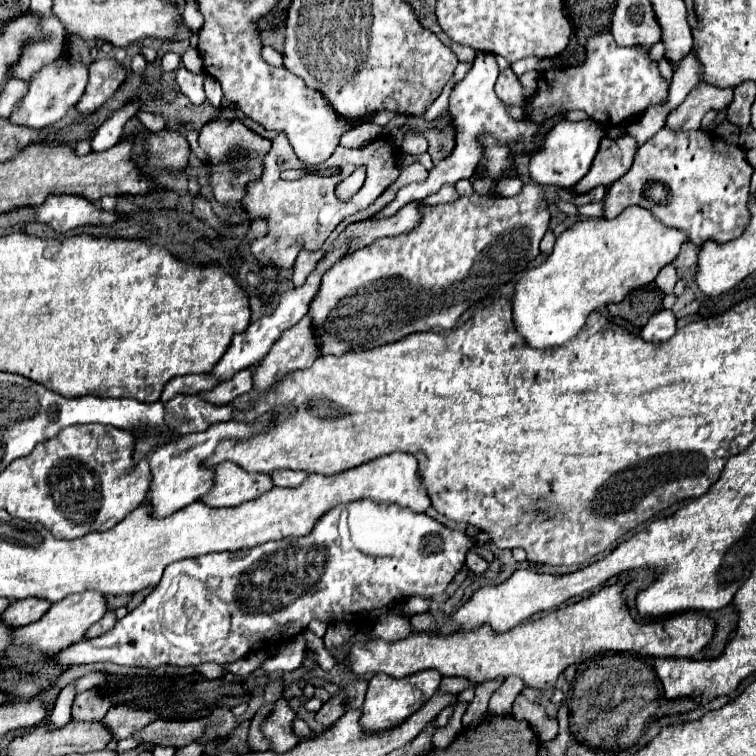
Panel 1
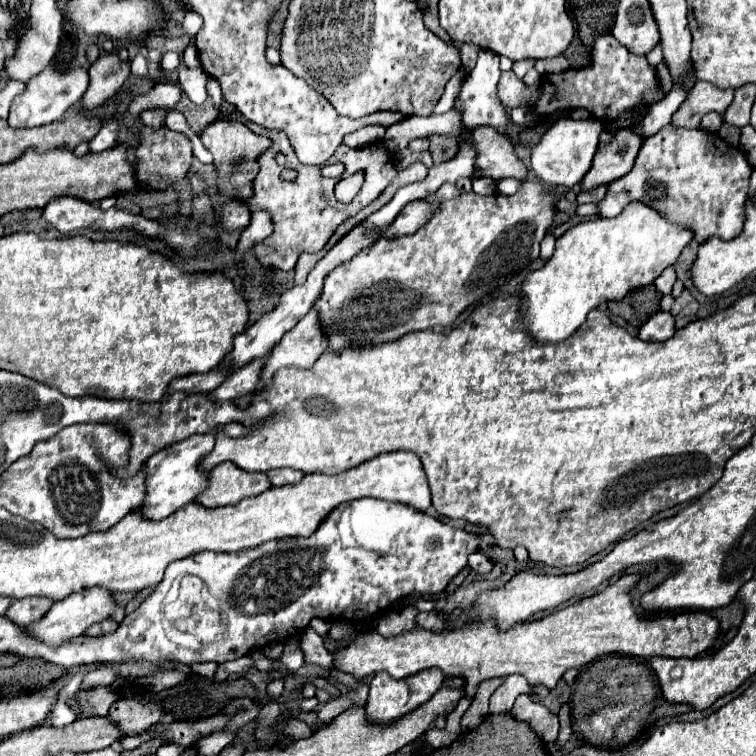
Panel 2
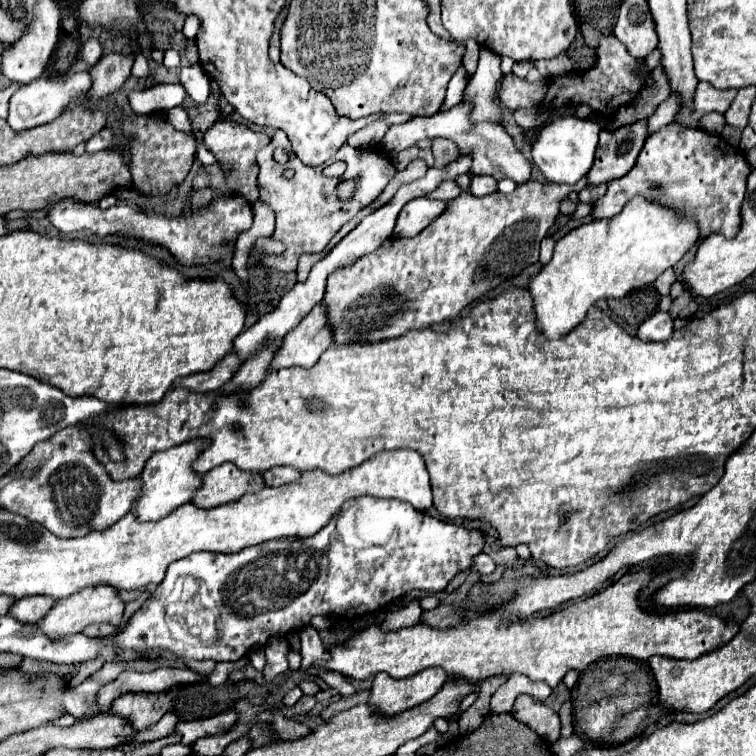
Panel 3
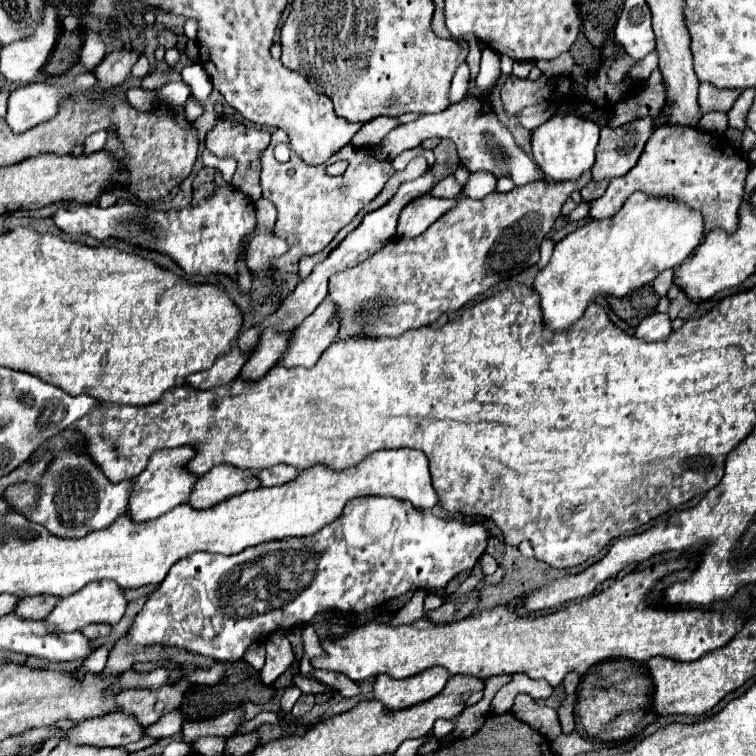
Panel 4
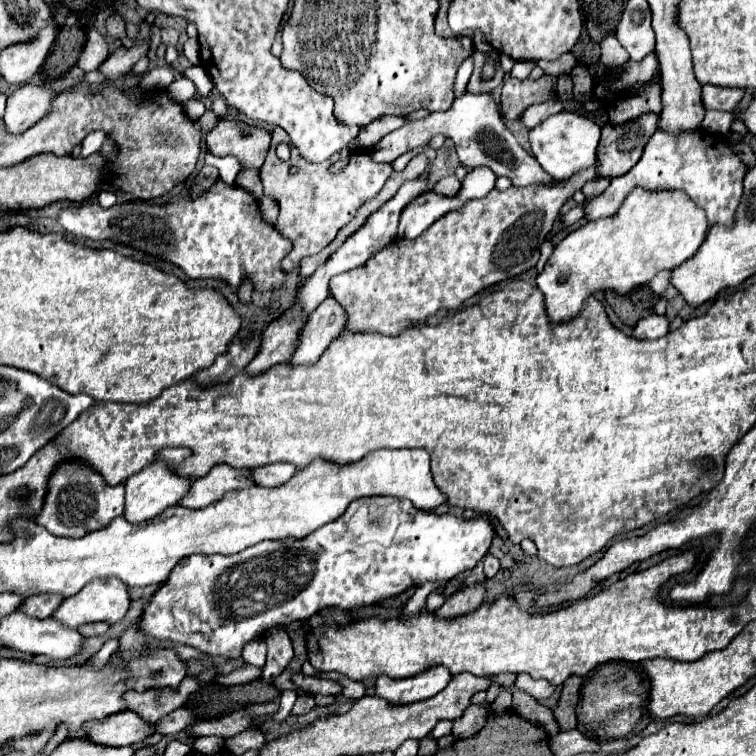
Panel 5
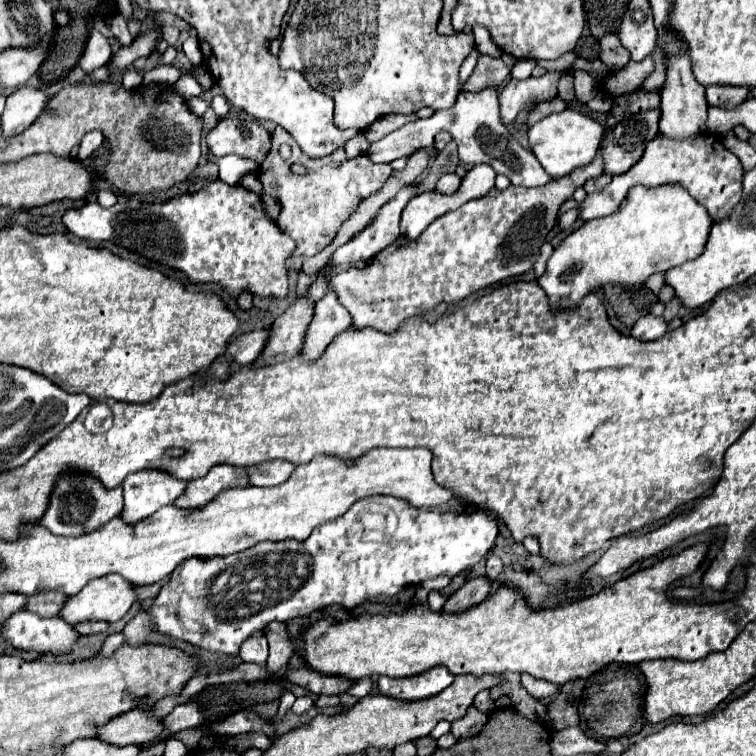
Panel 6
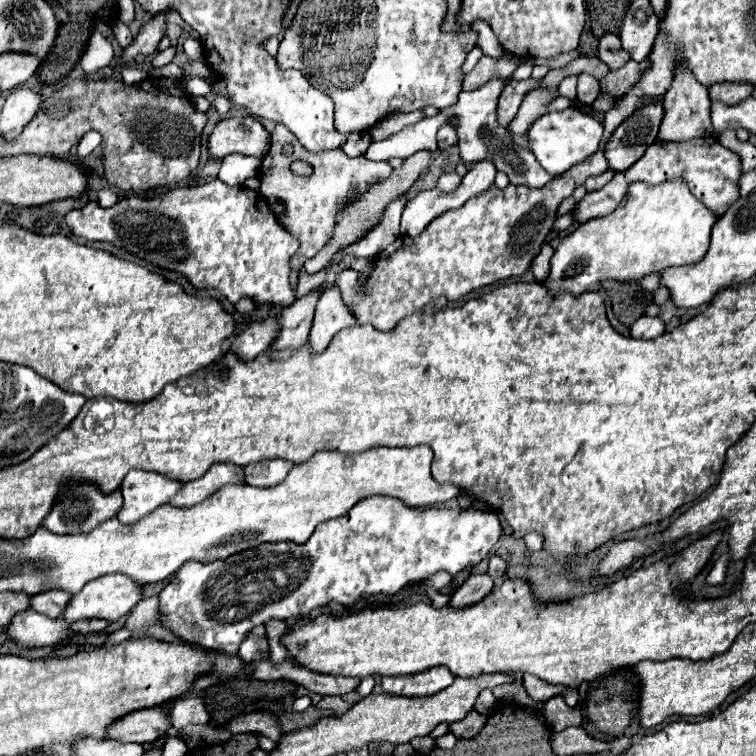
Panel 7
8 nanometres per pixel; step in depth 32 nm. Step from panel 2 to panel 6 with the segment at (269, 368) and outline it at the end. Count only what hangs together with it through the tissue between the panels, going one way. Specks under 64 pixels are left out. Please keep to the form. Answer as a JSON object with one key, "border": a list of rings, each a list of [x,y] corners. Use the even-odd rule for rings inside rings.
{"border":[[[330,288],[324,300],[316,302],[314,318],[306,334],[302,356],[308,360],[316,360],[328,348],[332,338],[350,326],[352,326],[352,316],[348,316],[348,310],[340,304],[336,292],[332,292]]]}

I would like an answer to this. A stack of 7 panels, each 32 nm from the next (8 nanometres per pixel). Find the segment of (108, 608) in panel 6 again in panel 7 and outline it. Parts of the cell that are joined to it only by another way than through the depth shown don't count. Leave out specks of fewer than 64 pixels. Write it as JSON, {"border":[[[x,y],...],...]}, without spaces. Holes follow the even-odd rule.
{"border":[[[120,574],[100,576],[88,582],[76,596],[72,596],[70,604],[64,610],[64,620],[76,622],[84,618],[104,618],[108,622],[116,622],[122,616],[126,616],[142,600],[142,590],[144,586],[136,584],[134,580],[128,580],[128,576],[120,576]]]}

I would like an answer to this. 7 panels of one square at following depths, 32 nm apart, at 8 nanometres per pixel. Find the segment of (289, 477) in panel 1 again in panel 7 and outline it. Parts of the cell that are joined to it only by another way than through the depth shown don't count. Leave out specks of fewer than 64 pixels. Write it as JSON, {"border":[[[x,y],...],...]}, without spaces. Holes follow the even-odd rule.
{"border":[[[260,460],[256,464],[244,466],[244,482],[250,486],[272,486],[284,480],[284,476],[290,472],[292,462],[288,460]]]}

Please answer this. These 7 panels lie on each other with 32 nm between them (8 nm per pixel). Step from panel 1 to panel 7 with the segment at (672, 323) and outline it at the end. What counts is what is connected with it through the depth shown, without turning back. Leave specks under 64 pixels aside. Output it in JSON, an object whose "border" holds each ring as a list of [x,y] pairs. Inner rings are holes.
{"border":[[[642,316],[630,326],[630,336],[640,338],[640,340],[652,340],[652,338],[658,338],[660,334],[664,334],[664,328],[666,326],[660,318]]]}

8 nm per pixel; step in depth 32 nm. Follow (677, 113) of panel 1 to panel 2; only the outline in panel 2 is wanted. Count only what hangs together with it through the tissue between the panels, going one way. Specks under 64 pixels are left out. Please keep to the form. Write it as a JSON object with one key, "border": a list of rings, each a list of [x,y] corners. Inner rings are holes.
{"border":[[[696,82],[680,110],[672,116],[672,124],[680,128],[698,128],[700,120],[708,112],[724,114],[734,100],[734,90],[720,90],[708,82]]]}

